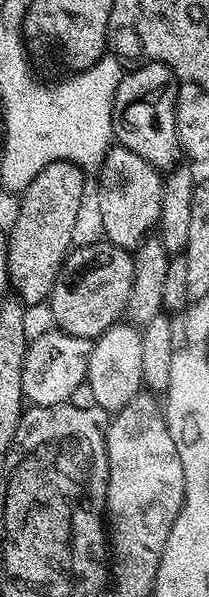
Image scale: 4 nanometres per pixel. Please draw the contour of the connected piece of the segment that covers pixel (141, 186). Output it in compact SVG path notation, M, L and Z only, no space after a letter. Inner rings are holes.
M112 144L98 170L99 221L103 224L102 236L119 248L134 251L152 236L159 224L163 177L141 155L133 155L124 145Z

